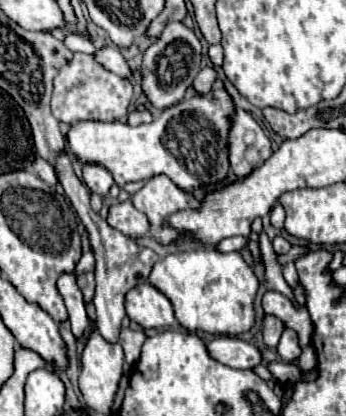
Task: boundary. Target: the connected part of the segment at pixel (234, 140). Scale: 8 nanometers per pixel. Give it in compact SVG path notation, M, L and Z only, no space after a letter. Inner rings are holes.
M234 109L230 115L228 133L228 161L236 177L246 177L254 167L262 165L272 155L270 139L264 135L260 125L244 109ZM248 151L258 153L256 159L248 159Z

